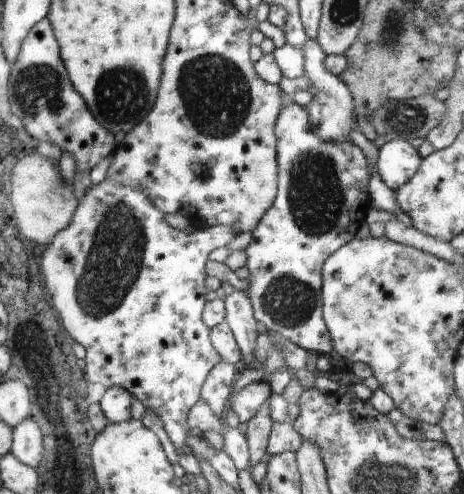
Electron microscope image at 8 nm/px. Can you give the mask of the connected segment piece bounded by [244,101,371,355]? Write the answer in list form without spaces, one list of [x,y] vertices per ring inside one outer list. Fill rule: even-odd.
[[[295,101],[281,108],[274,134],[278,153],[278,192],[274,204],[254,228],[252,240],[245,249],[249,271],[246,279],[250,284],[244,292],[253,303],[253,315],[258,324],[278,332],[308,352],[330,354],[336,350],[336,345],[323,319],[321,270],[326,259],[343,244],[350,242],[364,224],[364,202],[368,204],[368,180],[371,174],[358,145],[350,139],[344,142],[322,140],[319,133],[314,132],[306,108]]]

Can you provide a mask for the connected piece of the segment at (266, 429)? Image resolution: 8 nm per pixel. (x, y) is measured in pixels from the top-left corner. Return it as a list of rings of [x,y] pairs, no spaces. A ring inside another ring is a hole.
[[[266,400],[262,404],[262,408],[256,412],[256,416],[247,422],[247,430],[245,435],[248,437],[250,466],[247,470],[250,471],[256,464],[264,460],[267,453],[267,444],[273,420],[270,416],[270,400]]]

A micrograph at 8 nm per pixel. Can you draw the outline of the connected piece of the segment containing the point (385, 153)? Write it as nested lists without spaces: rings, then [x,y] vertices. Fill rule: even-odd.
[[[396,137],[383,144],[376,158],[376,170],[382,182],[393,191],[416,174],[422,158],[409,140]]]

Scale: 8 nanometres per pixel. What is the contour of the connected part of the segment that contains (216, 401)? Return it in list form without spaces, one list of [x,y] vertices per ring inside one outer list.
[[[220,360],[210,370],[208,378],[202,384],[202,400],[216,415],[222,414],[224,406],[231,400],[234,384],[238,378],[239,367]]]

